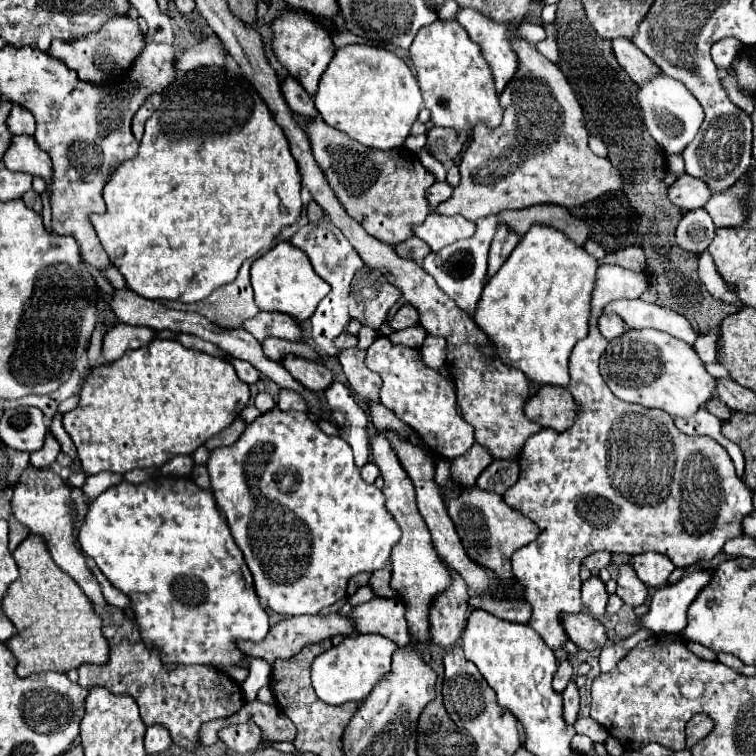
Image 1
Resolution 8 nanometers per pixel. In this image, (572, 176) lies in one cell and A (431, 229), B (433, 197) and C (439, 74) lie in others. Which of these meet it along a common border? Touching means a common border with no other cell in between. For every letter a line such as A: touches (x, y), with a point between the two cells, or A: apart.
A: touches (453, 214)
B: touches (445, 200)
C: touches (488, 125)

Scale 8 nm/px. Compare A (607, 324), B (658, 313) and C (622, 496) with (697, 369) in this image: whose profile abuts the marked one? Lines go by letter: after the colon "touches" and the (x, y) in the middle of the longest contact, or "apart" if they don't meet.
A: touches (618, 336)
B: touches (662, 331)
C: touches (620, 398)

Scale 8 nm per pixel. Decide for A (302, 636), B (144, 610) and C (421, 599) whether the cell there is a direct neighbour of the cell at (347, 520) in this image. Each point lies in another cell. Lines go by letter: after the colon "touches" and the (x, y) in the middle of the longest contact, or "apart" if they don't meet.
A: touches (302, 615)
B: touches (238, 547)
C: touches (394, 520)

